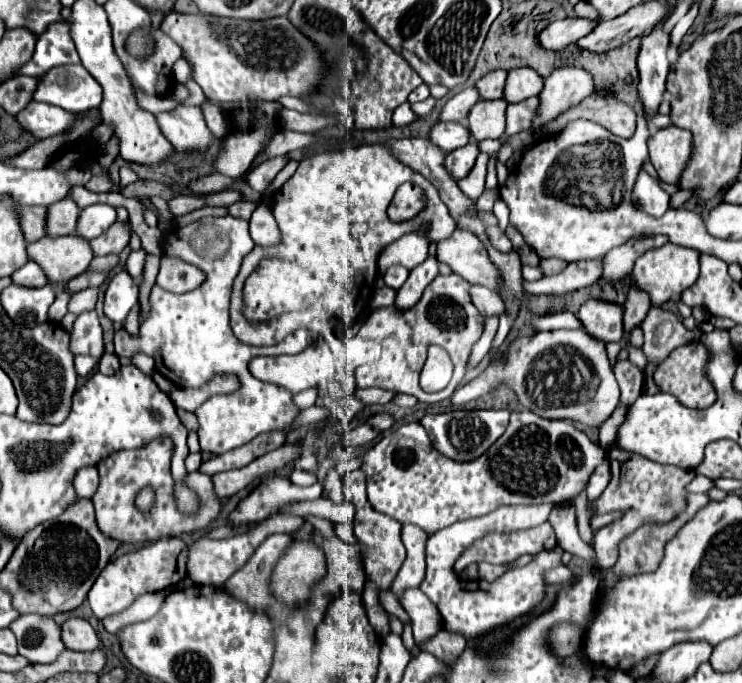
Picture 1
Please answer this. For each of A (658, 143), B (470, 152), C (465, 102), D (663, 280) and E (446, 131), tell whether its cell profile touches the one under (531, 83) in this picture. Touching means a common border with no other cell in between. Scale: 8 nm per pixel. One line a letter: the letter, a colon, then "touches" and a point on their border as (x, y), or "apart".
A: apart
B: apart
C: apart
D: apart
E: apart

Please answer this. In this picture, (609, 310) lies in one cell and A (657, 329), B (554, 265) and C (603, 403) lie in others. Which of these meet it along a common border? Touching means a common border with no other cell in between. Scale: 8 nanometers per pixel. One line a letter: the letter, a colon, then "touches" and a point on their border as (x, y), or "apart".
A: apart
B: apart
C: touches (593, 336)

